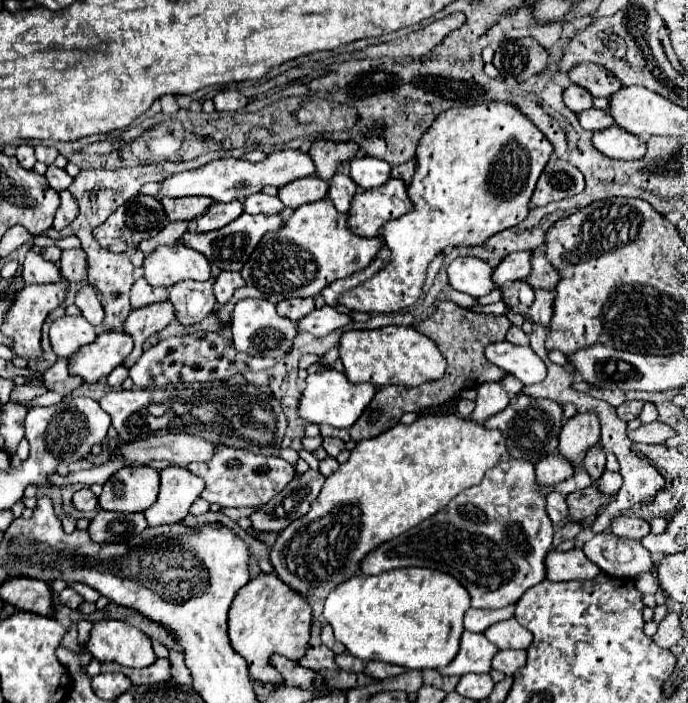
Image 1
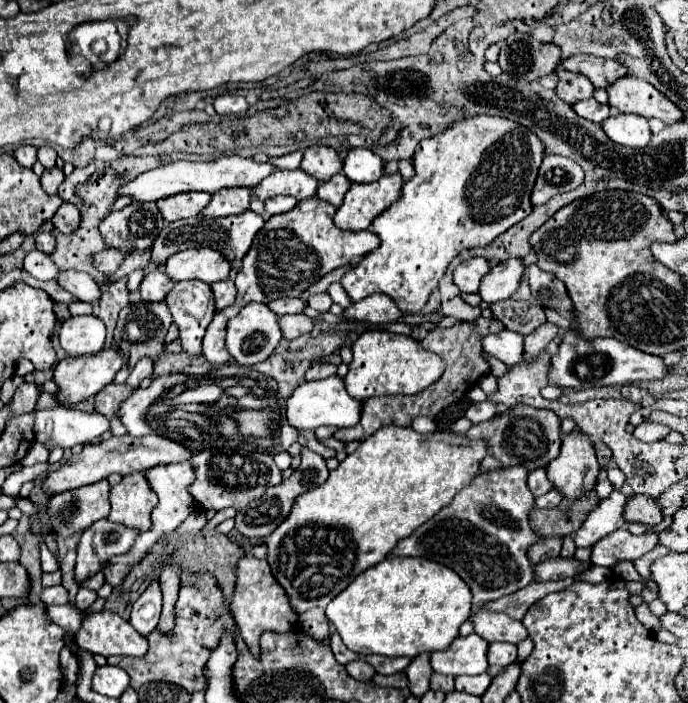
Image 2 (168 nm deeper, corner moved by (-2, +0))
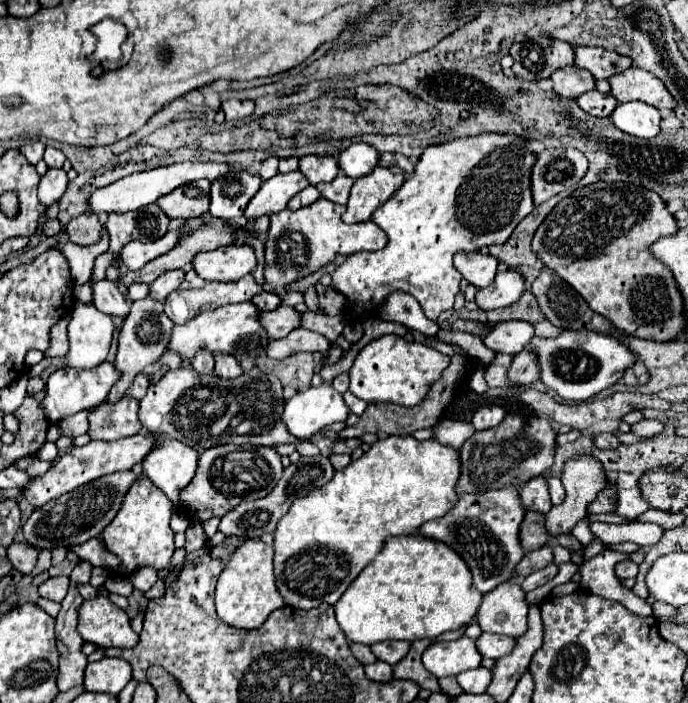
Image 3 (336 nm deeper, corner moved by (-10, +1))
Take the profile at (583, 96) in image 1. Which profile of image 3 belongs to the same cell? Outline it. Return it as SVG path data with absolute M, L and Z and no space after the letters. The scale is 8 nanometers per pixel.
M579 66L559 68L551 74L551 80L553 80L553 90L565 98L577 98L583 92L595 90L595 78Z

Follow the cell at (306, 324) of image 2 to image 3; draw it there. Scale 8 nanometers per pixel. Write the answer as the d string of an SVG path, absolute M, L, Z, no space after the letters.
M279 306L271 312L261 312L259 316L261 326L267 330L267 336L273 340L285 338L291 330L301 326L301 314L295 312L291 306Z

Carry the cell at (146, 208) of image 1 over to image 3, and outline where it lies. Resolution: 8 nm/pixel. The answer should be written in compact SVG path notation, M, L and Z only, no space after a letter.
M149 204L125 214L109 214L105 228L109 232L110 246L107 252L95 259L91 280L96 282L106 278L107 267L127 242L153 242L167 232L167 226L169 218L157 204Z

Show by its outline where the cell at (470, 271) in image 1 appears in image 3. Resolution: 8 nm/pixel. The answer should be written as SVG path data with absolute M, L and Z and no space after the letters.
M459 252L453 256L453 266L469 284L477 288L485 288L493 282L497 274L497 264L499 260L495 256L481 252Z

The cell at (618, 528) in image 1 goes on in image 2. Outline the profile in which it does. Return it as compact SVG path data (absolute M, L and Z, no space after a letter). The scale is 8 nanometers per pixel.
M633 495L625 503L623 519L627 523L643 523L643 525L657 525L661 521L661 509L657 503L651 503L645 495Z

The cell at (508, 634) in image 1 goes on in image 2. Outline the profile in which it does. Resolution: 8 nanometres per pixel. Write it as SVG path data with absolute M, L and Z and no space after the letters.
M475 607L471 619L475 625L475 633L487 639L489 643L507 641L517 645L523 639L527 639L527 629L523 627L523 623L505 613L491 613Z

